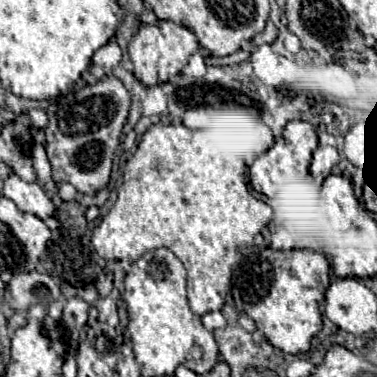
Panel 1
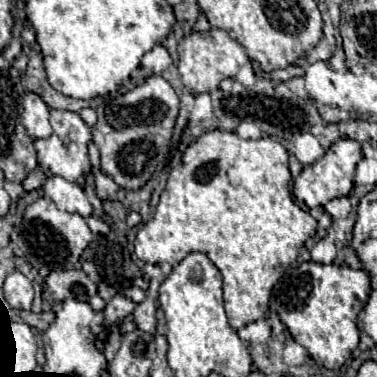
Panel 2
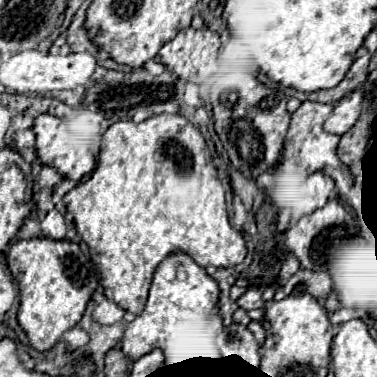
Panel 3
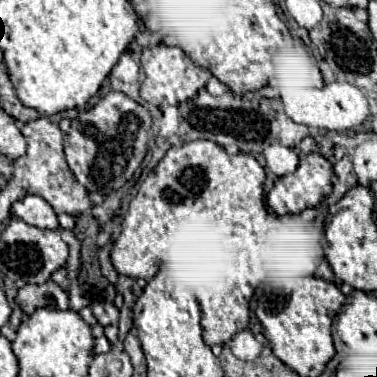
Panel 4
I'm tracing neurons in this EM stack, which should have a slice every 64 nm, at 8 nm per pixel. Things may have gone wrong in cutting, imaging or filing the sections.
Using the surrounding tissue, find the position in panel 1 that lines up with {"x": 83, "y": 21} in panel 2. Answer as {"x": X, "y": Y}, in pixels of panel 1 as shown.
{"x": 30, "y": 22}

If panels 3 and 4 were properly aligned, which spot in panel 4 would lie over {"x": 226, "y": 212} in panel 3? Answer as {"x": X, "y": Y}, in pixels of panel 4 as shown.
{"x": 128, "y": 222}

